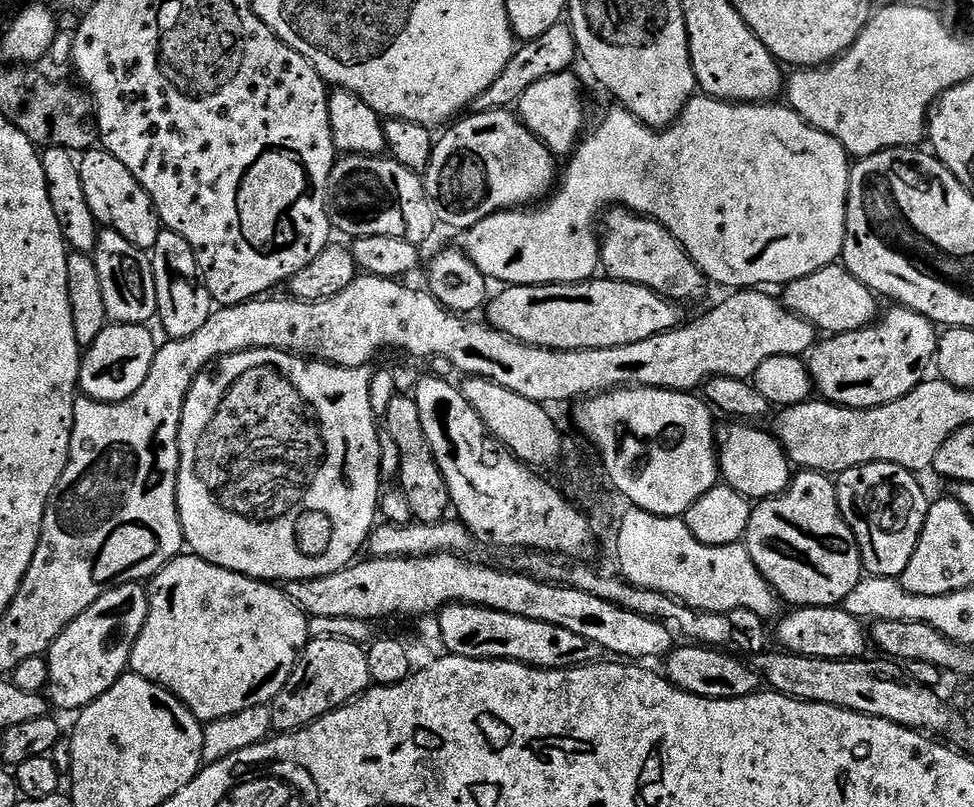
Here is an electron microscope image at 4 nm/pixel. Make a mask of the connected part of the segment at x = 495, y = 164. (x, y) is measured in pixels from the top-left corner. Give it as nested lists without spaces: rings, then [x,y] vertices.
[[[495,108],[489,112],[473,111],[471,115],[457,119],[447,129],[449,132],[433,143],[432,157],[426,169],[428,198],[435,207],[437,221],[441,225],[449,224],[455,230],[472,228],[495,212],[539,205],[547,201],[558,184],[557,157],[520,121],[515,111]]]

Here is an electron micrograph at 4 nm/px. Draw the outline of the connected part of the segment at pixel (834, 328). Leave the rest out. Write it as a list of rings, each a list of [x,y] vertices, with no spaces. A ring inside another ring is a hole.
[[[840,262],[826,266],[822,270],[814,270],[814,274],[806,274],[806,278],[798,278],[783,285],[782,292],[784,307],[808,320],[813,328],[824,334],[841,336],[847,332],[860,330],[873,323],[878,316],[876,293],[862,282],[858,282],[858,278],[854,278],[854,274],[850,274]]]

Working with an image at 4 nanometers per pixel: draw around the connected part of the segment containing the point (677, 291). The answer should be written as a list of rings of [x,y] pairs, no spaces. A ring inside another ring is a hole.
[[[613,206],[603,213],[602,232],[600,268],[607,279],[646,286],[673,302],[696,300],[703,294],[704,271],[692,261],[678,238],[658,221],[637,216],[628,208]]]

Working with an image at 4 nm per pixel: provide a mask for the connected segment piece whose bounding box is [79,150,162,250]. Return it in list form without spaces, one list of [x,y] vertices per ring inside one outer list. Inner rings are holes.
[[[89,150],[79,157],[82,174],[82,190],[86,190],[86,202],[90,202],[90,210],[94,210],[94,218],[103,227],[118,230],[126,242],[134,242],[134,246],[151,250],[154,242],[158,242],[158,234],[162,231],[160,215],[156,212],[154,202],[146,190],[114,158],[114,154],[103,150]]]

